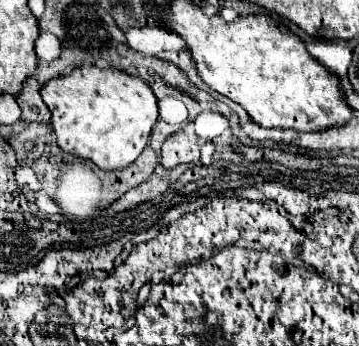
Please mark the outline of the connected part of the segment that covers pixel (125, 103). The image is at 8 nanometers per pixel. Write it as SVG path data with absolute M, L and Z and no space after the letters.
M76 67L70 75L50 79L42 89L42 99L52 113L52 127L58 137L58 145L66 153L74 153L82 159L90 159L100 169L124 169L136 161L148 143L150 131L158 119L158 105L152 89L146 81L130 77L118 69L98 69L98 67Z

